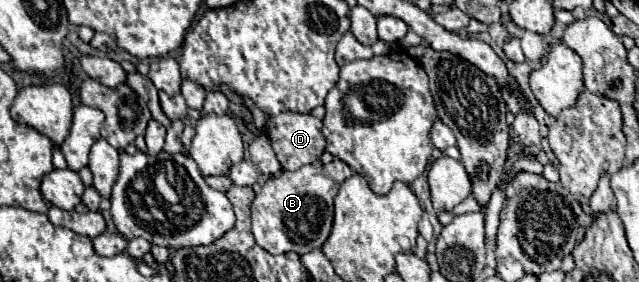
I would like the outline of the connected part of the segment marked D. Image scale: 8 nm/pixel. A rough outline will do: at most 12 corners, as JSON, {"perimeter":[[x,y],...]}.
{"perimeter":[[313,114],[267,116],[265,132],[283,170],[325,152]]}

